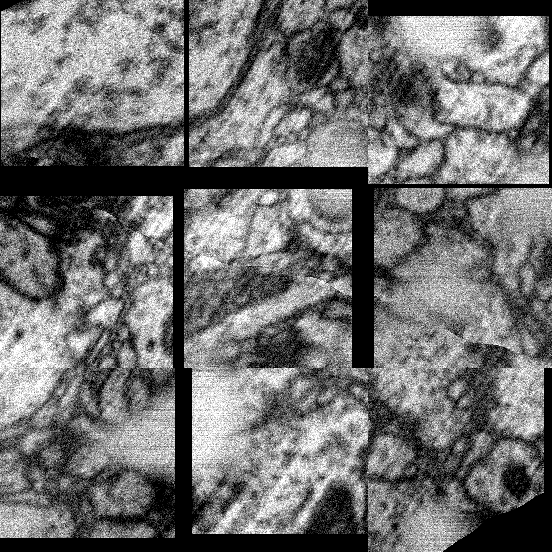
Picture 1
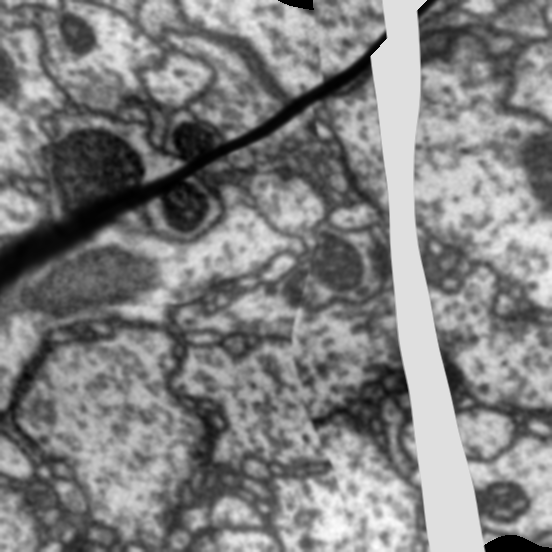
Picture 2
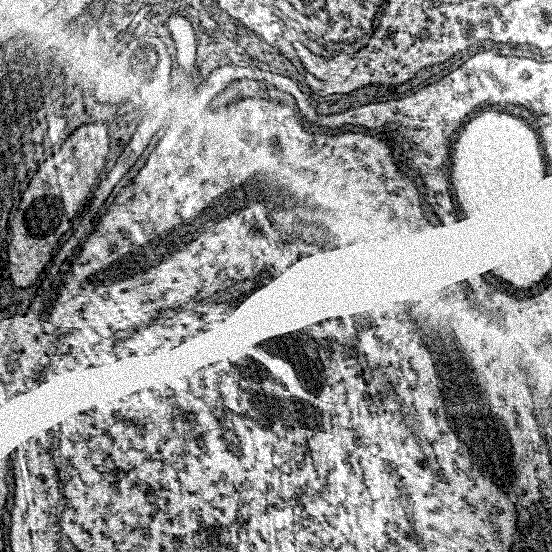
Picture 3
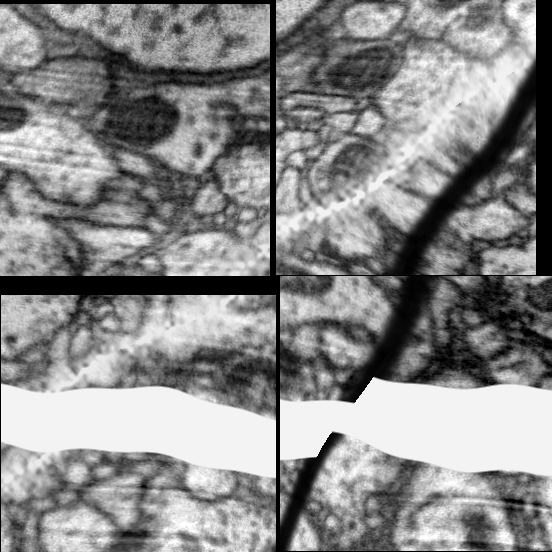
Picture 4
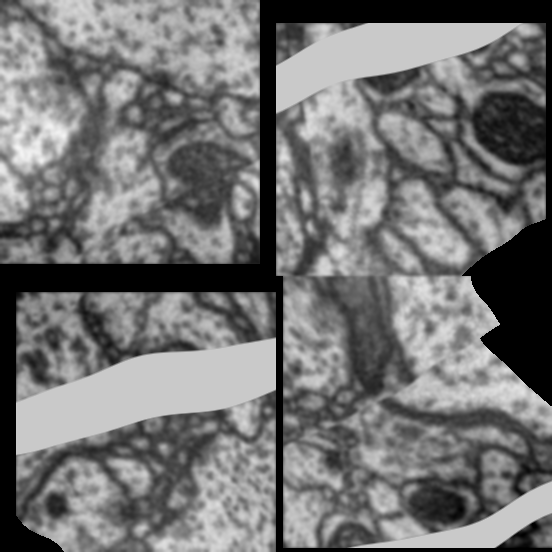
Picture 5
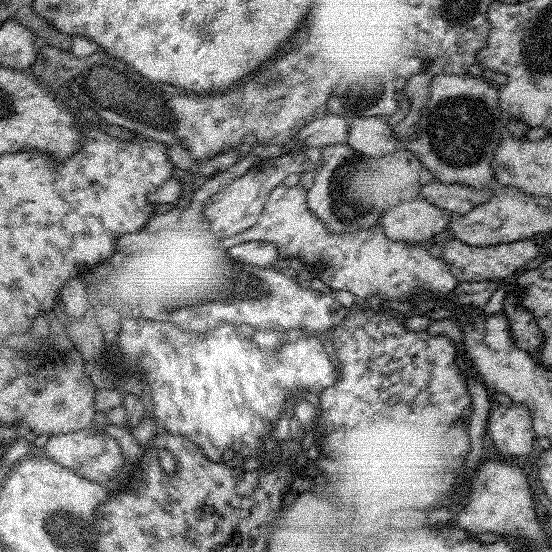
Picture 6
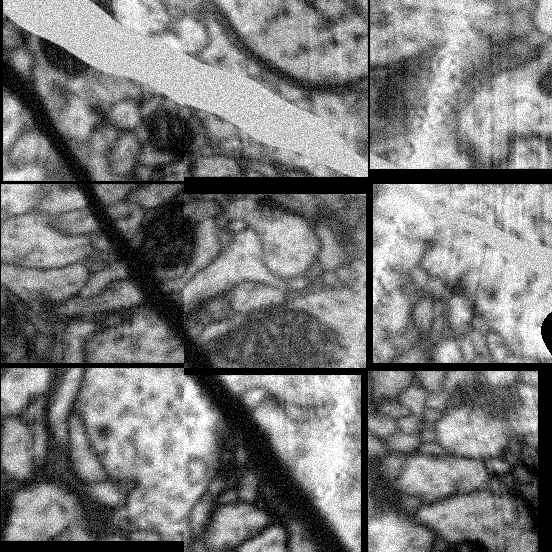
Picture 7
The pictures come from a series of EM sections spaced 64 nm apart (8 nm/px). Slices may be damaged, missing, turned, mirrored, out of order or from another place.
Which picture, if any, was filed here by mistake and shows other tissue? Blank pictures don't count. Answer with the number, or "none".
3

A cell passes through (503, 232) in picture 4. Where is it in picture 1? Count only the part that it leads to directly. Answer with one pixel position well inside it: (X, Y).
(501, 218)

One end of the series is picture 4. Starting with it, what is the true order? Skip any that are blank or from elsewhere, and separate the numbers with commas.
4, 1, 7, 6, 5, 2

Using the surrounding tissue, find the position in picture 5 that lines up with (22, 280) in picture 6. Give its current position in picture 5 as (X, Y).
(110, 31)

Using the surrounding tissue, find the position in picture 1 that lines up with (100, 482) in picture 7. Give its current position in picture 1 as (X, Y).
(475, 378)

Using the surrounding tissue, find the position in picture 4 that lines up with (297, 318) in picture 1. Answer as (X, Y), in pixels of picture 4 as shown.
(322, 324)

